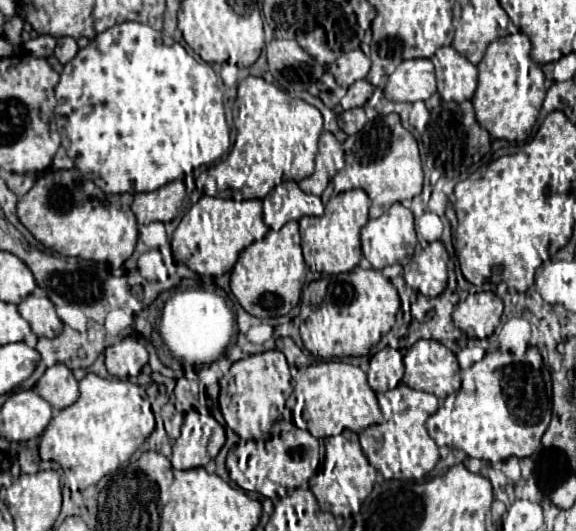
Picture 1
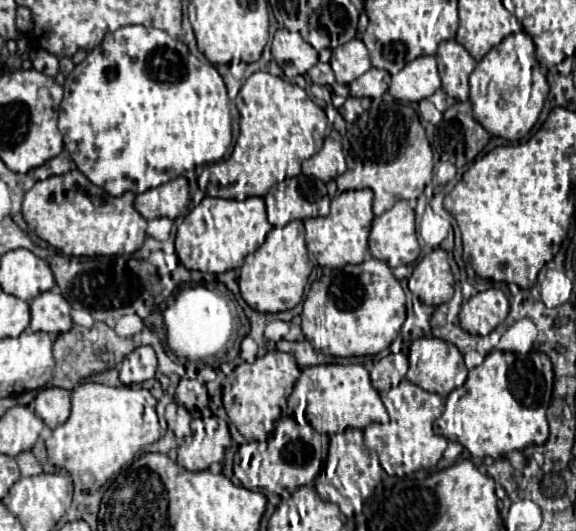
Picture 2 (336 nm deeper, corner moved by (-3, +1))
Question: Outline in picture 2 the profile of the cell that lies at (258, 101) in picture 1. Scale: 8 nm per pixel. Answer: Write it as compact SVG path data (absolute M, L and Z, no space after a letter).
M253 73L243 83L235 105L241 119L233 155L205 167L198 177L199 188L210 197L219 197L220 185L230 188L239 183L245 183L243 189L247 197L263 197L275 183L298 177L303 159L315 155L328 134L328 119L323 109L317 107L299 85L271 73Z

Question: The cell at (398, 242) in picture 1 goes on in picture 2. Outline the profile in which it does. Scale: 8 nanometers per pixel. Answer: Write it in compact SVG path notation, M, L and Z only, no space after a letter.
M397 201L393 209L373 219L369 251L391 269L417 261L419 241L415 233L415 213L407 201Z

